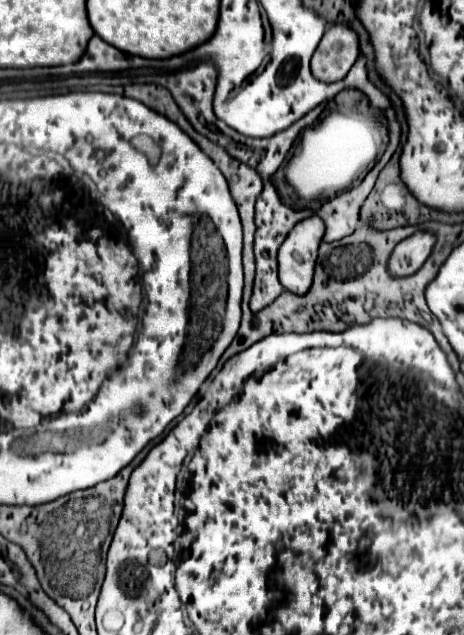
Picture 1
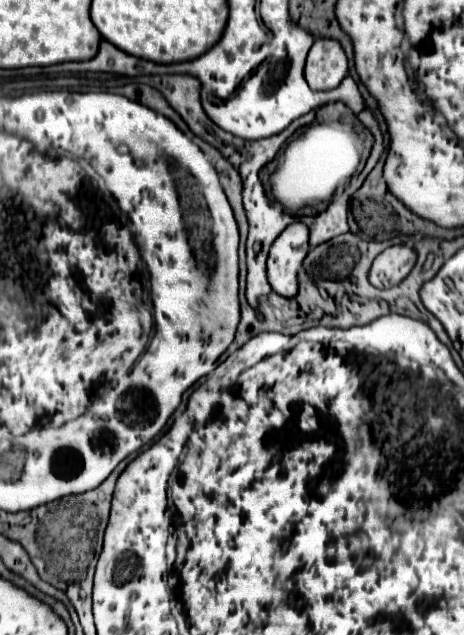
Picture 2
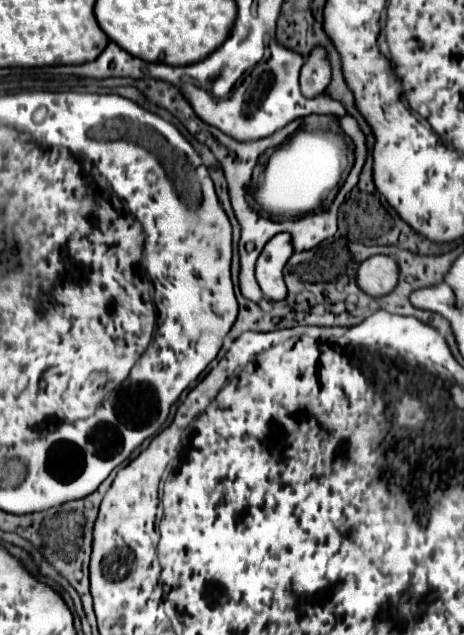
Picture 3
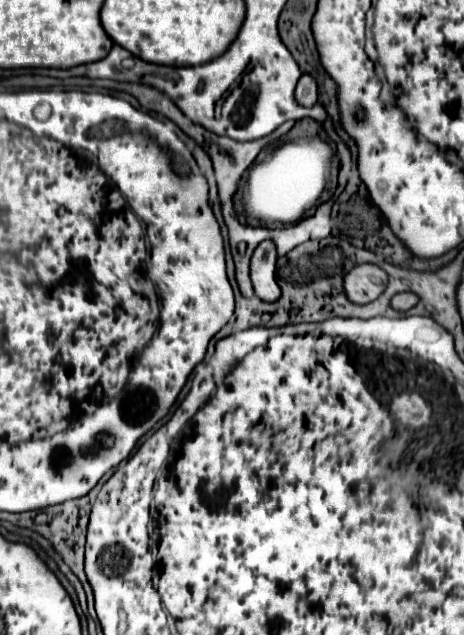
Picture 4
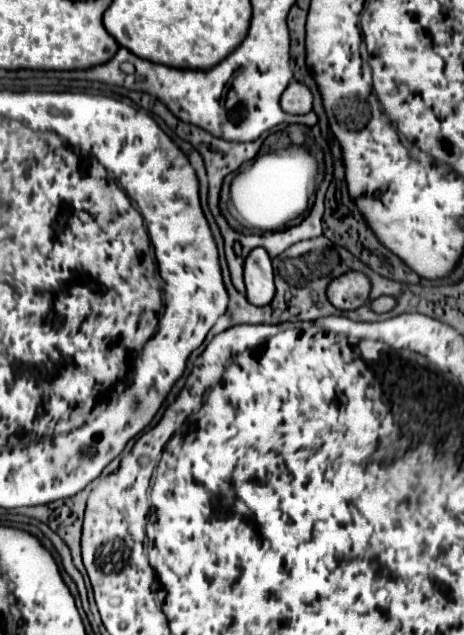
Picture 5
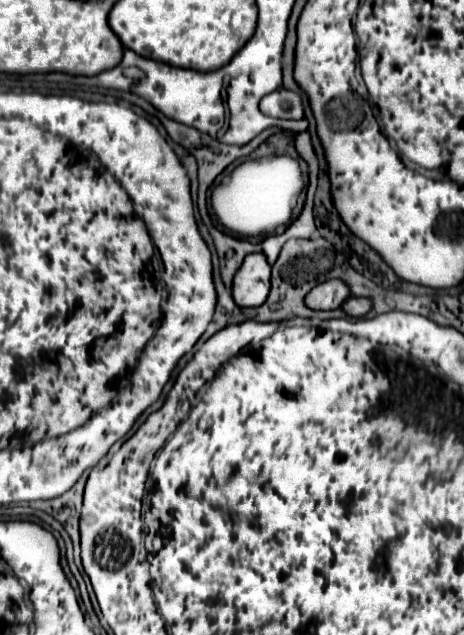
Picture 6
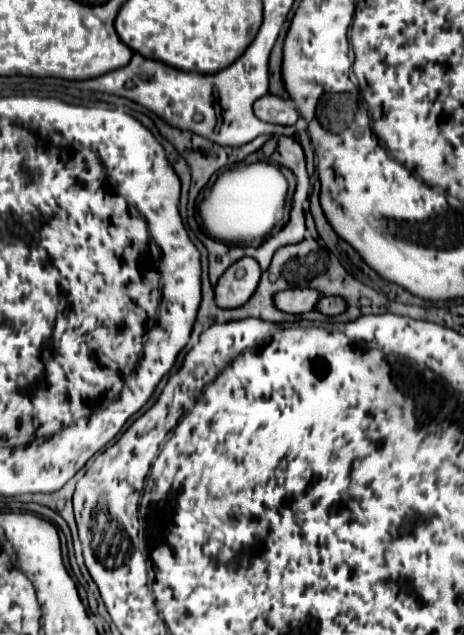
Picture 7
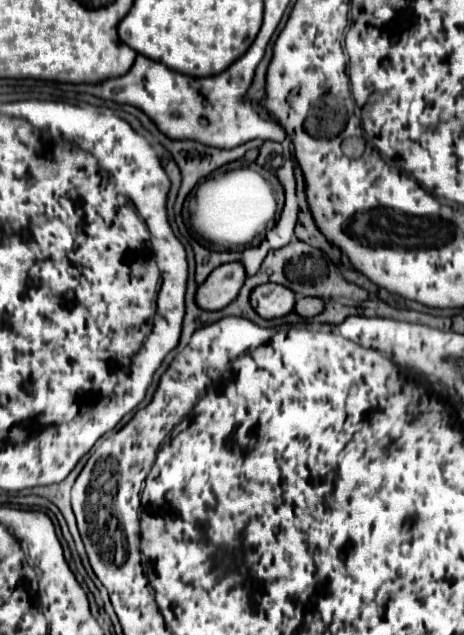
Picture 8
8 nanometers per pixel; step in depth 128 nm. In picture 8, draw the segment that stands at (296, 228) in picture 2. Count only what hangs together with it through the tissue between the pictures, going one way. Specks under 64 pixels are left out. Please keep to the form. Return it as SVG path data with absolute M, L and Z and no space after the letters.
M230 262L230 264L218 266L198 286L196 304L204 310L222 310L236 298L244 280L246 280L246 274L244 274L244 266L240 262Z

